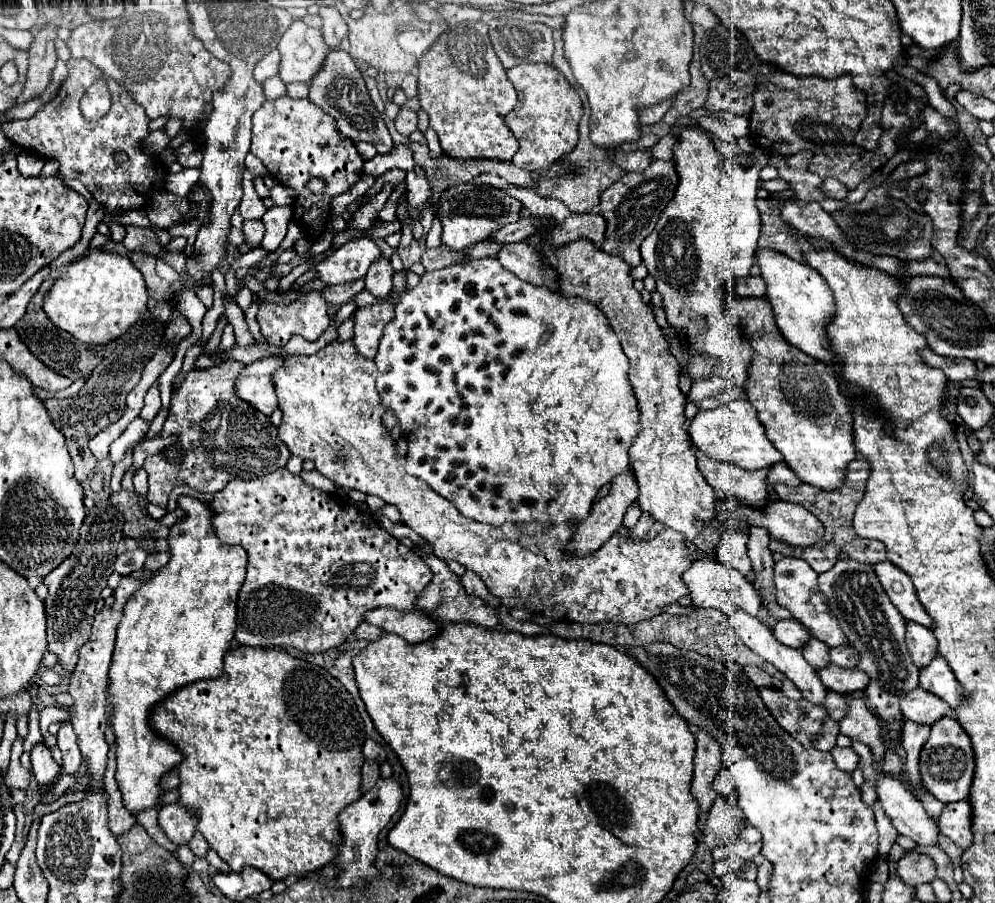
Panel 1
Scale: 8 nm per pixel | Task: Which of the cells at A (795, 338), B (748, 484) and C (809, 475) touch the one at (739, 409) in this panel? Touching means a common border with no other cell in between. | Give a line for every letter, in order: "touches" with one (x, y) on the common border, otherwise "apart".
A: apart
B: touches (727, 461)
C: touches (765, 430)

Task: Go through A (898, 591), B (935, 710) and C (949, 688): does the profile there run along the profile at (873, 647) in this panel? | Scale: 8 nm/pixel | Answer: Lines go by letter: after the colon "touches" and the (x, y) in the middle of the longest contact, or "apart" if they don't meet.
A: touches (887, 594)
B: touches (903, 699)
C: touches (918, 677)

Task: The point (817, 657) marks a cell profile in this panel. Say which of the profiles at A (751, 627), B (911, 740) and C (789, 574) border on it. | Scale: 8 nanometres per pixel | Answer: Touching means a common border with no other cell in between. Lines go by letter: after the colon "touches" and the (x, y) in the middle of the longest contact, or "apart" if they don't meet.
A: touches (807, 661)
B: apart
C: touches (820, 640)

